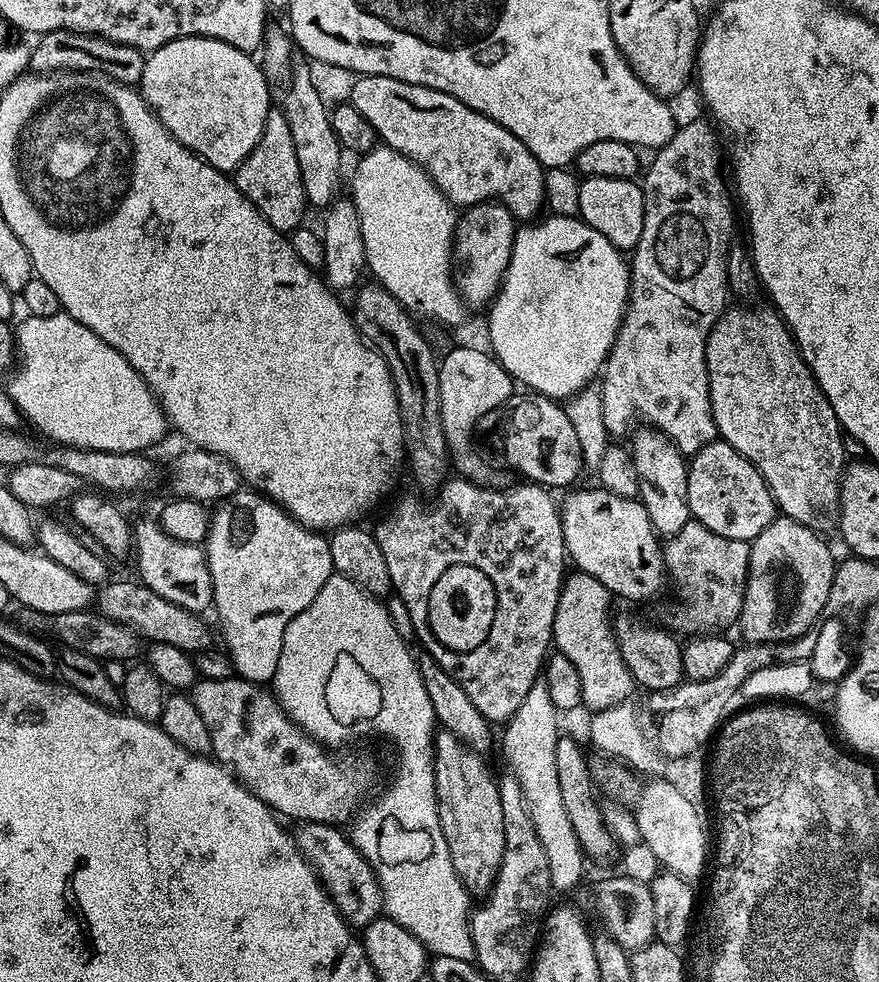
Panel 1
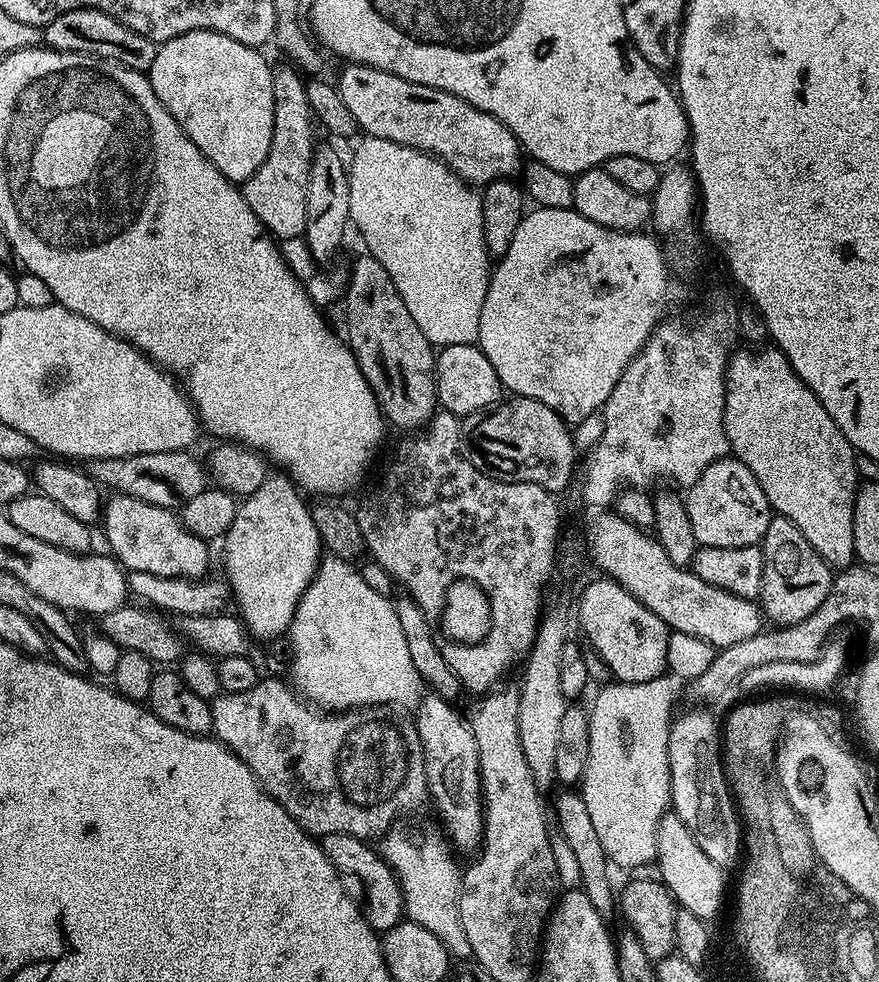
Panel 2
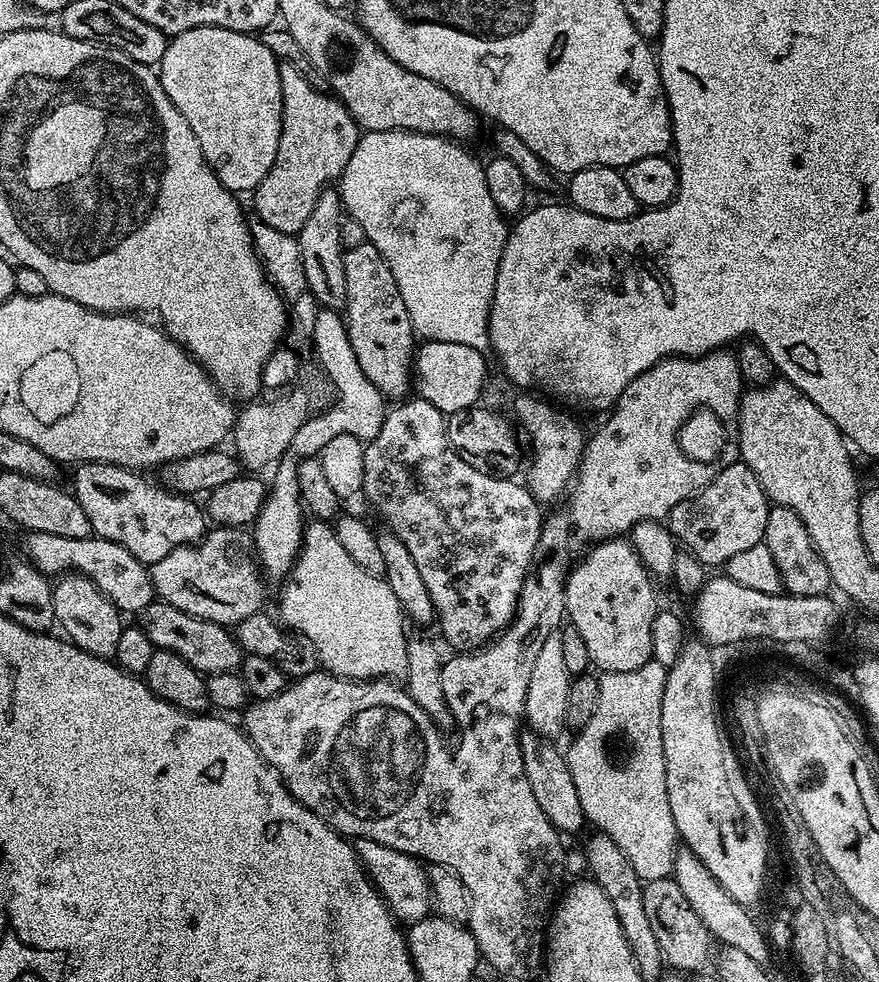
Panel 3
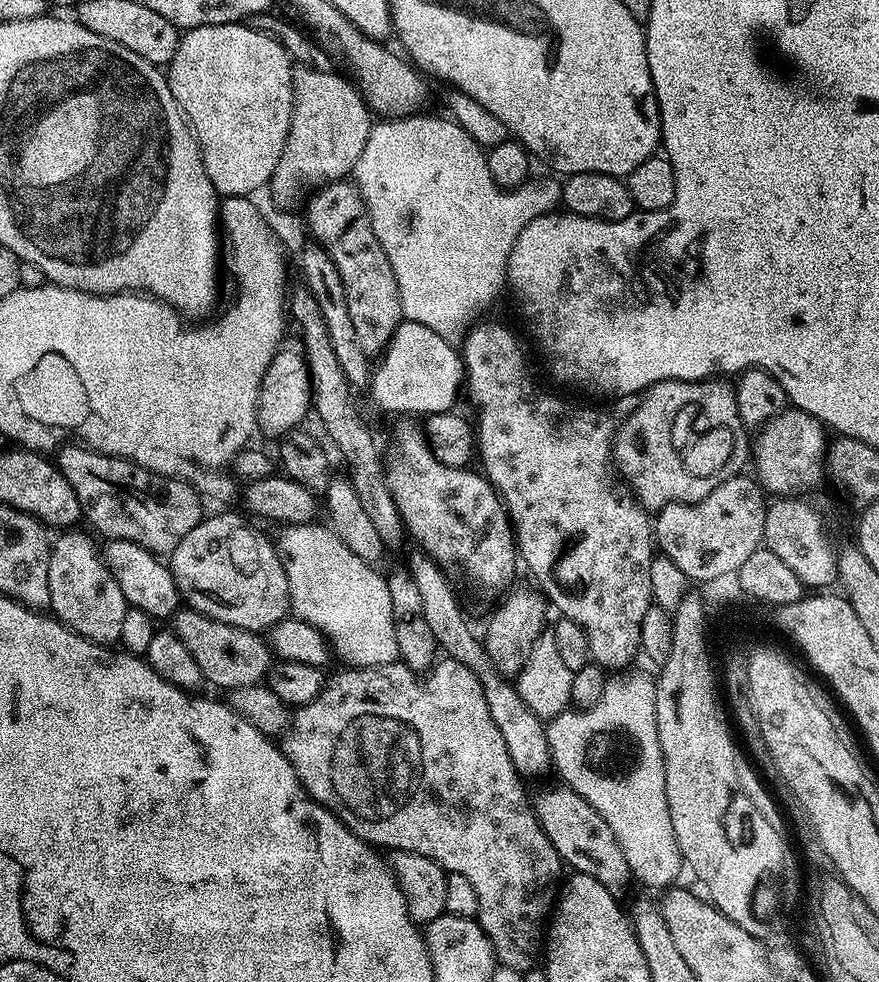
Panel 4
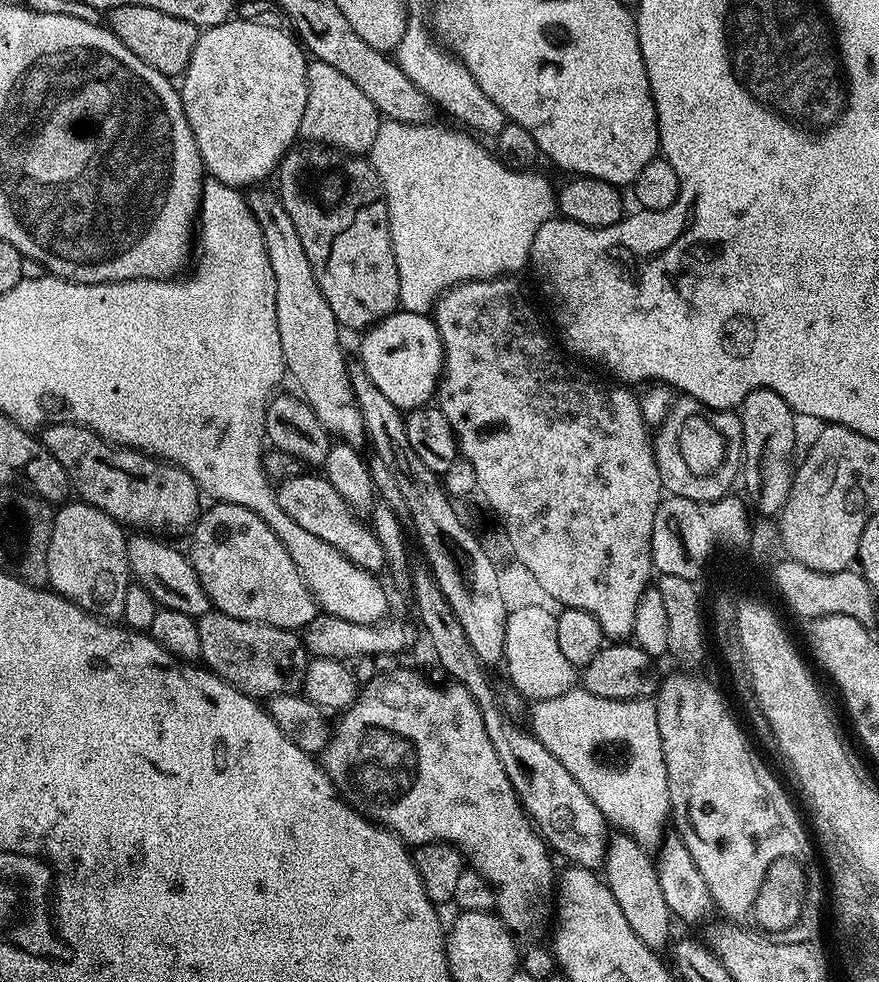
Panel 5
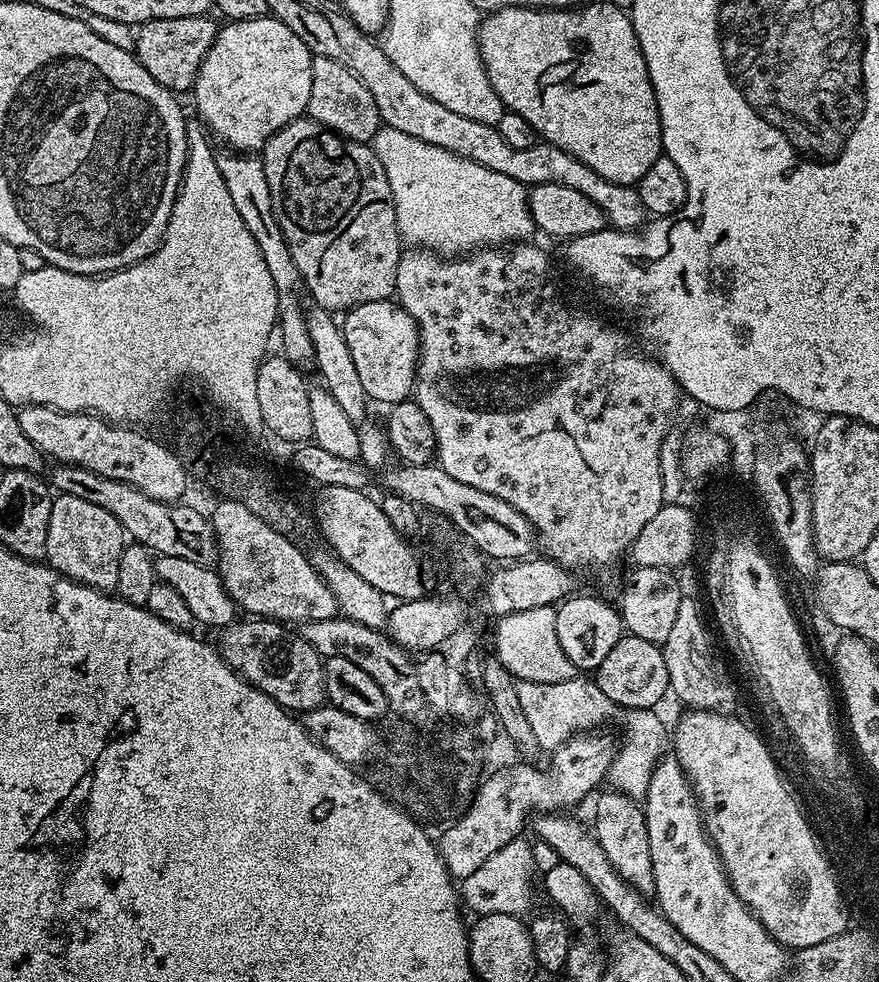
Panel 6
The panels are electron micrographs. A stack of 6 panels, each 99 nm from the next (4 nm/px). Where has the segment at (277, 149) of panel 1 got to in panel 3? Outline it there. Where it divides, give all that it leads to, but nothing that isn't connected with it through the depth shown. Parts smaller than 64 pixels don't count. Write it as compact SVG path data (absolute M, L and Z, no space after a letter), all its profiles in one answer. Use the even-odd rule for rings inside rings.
M289 62L281 63L282 82L282 134L278 138L278 154L274 154L274 166L262 178L254 190L255 215L266 226L296 236L306 218L314 210L314 202L333 182L339 181L354 146L362 135L362 129L350 114L350 110L327 91L316 89L302 73Z

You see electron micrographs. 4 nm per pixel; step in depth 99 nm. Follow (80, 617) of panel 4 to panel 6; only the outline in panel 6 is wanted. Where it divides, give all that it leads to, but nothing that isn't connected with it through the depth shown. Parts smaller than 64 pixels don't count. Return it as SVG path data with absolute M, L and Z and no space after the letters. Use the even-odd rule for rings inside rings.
M59 493L52 502L47 523L46 556L48 566L63 576L101 591L113 591L118 580L122 552L128 540L124 528L109 511L84 498Z

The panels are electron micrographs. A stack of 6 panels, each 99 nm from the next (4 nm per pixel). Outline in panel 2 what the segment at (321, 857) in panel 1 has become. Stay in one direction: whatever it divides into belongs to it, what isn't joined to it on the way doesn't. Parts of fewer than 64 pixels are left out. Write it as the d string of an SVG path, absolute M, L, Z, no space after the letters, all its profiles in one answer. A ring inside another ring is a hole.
M332 832L323 837L324 853L330 858L336 871L345 877L353 876L364 891L362 896L362 911L369 926L378 934L391 930L401 920L405 919L404 891L400 885L400 877L396 875L391 865L384 861L383 855L371 848L368 840L359 840L357 836Z

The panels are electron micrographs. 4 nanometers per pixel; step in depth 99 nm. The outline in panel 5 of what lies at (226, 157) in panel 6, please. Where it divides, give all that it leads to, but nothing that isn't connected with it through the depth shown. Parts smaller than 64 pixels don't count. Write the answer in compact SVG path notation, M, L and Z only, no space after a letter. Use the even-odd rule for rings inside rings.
M260 186L249 191L246 199L262 230L270 270L274 270L278 338L282 342L282 358L287 375L296 379L300 387L299 395L311 406L318 422L322 422L327 432L337 441L363 445L366 437L362 414L348 378L349 361L344 360L344 352L340 349L342 329L334 318L334 310L330 310L330 302L326 302L318 286L318 278L314 278L302 238L298 238L298 230L294 230L294 222L290 222L290 214L286 214L275 191L267 192L264 186Z

